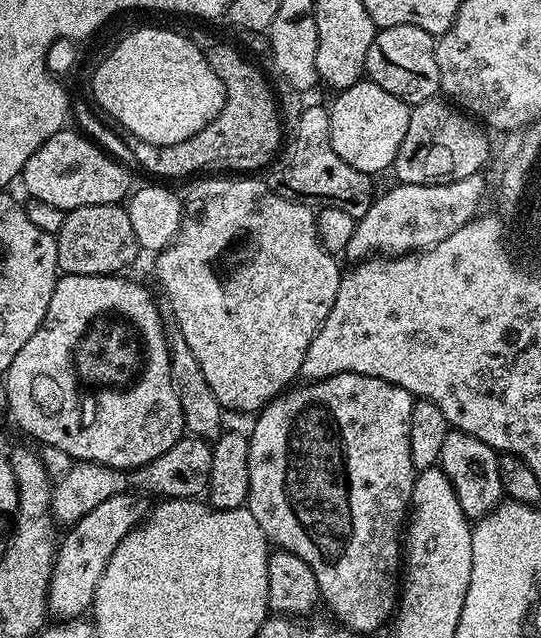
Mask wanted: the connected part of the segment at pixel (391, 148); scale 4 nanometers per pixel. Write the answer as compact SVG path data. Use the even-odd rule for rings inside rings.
M369 79L338 90L334 96L335 102L329 105L329 135L333 151L337 151L349 167L357 167L362 173L378 175L382 169L390 170L401 141L405 139L412 106L397 99L397 95L389 95L385 87L377 87L377 83Z

